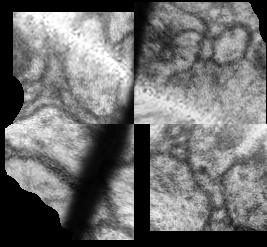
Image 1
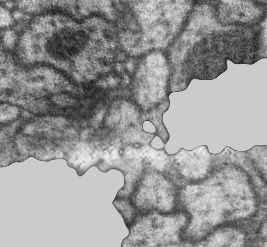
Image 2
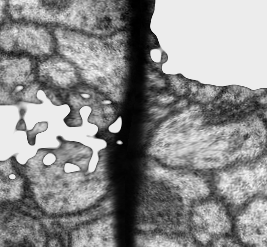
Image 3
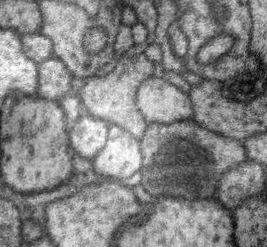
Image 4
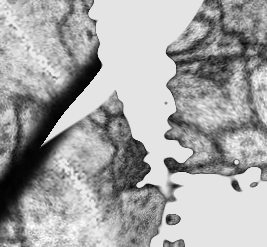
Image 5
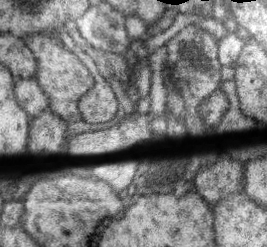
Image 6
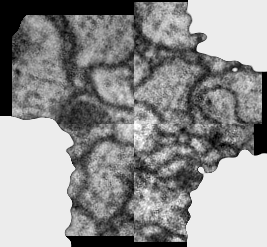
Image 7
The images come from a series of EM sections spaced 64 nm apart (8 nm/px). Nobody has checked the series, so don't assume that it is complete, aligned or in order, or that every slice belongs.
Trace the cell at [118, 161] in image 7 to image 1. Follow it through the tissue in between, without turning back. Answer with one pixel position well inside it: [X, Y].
[177, 206]

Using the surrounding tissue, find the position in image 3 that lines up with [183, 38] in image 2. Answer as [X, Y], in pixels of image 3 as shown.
[163, 173]

